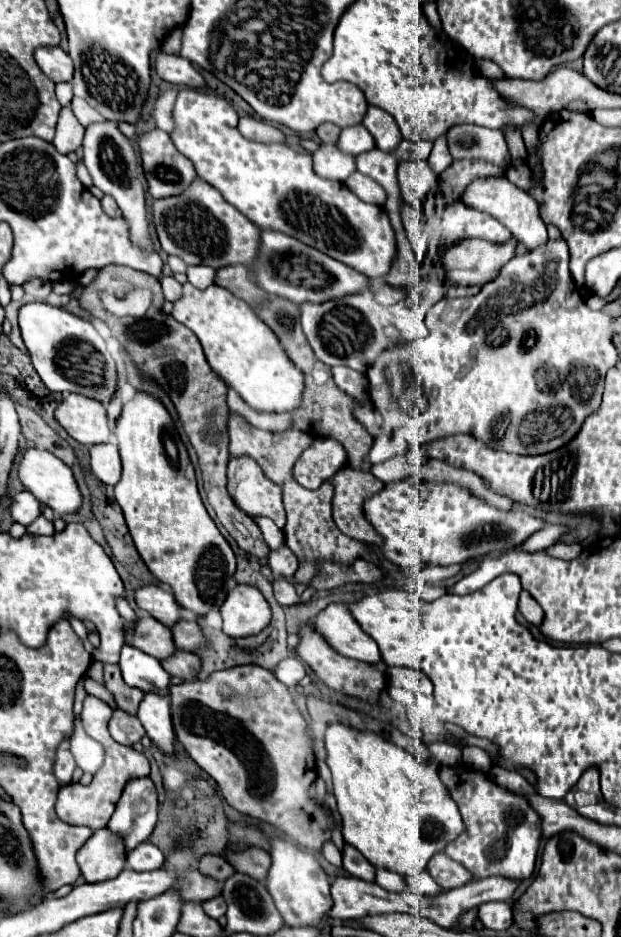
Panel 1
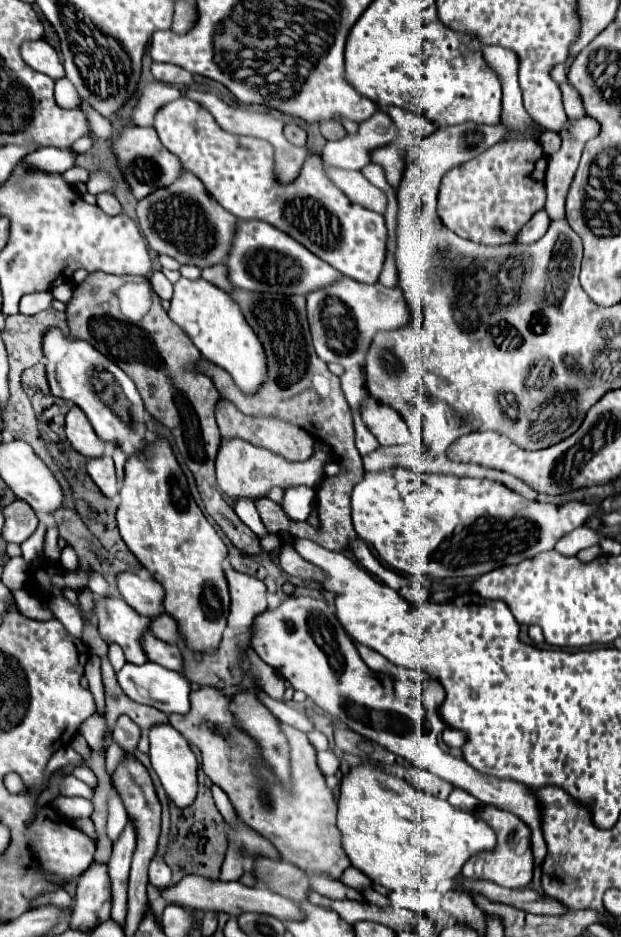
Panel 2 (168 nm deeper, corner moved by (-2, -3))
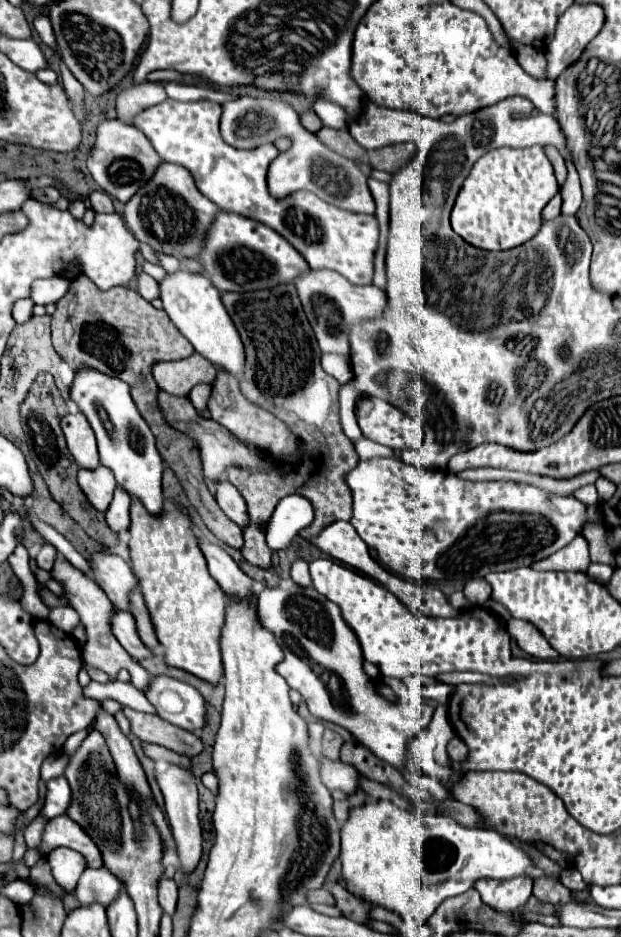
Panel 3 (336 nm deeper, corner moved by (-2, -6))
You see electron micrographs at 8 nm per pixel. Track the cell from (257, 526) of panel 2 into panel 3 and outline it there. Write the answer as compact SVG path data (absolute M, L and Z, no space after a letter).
M220 481L220 483L218 483L216 501L218 501L220 509L222 509L234 523L238 523L242 529L248 527L250 515L248 515L246 501L244 501L244 497L240 495L240 491L238 491L230 481Z

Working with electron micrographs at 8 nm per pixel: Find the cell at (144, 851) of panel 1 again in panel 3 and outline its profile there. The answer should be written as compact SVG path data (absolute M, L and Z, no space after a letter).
M162 877L160 883L158 883L158 901L162 905L162 909L166 913L174 913L176 909L176 901L178 901L178 887L174 883L174 879L168 879L168 877Z

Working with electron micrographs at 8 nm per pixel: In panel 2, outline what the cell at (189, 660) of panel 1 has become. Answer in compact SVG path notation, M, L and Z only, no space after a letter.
M144 632L144 636L142 636L142 648L144 648L144 654L148 656L150 662L158 662L164 668L176 670L176 672L182 670L182 656L180 656L178 646L166 644L162 640L156 640L150 632Z

